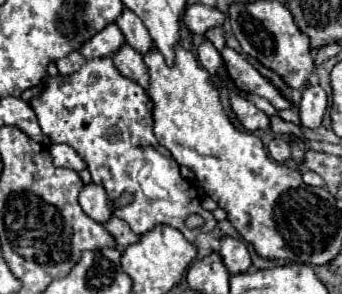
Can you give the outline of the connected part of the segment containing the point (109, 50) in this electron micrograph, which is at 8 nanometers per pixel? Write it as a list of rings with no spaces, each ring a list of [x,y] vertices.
[[[107,25],[103,31],[99,31],[89,43],[85,43],[81,47],[81,55],[85,59],[103,59],[103,57],[113,57],[115,51],[119,51],[119,47],[125,45],[123,33],[119,31],[119,27]]]

